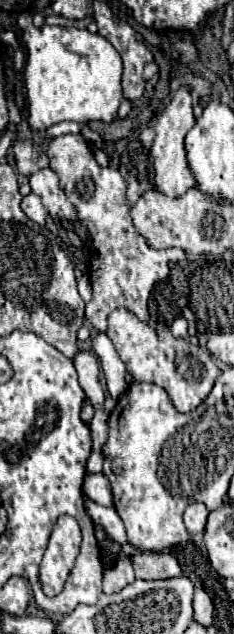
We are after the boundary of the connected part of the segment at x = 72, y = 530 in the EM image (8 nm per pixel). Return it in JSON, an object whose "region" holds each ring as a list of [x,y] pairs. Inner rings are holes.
{"region":[[[72,516],[58,518],[38,572],[38,580],[46,596],[56,596],[66,584],[66,578],[80,550],[80,542],[82,534],[78,522]]]}

